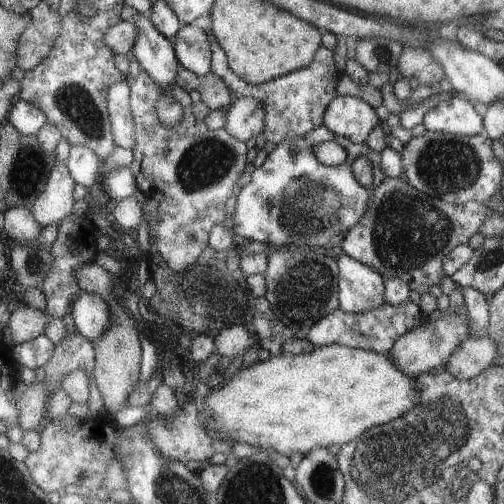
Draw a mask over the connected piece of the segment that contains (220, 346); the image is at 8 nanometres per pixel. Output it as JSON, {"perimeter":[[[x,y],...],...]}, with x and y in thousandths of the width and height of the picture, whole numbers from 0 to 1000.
{"perimeter":[[[470,643],[454,645],[423,669],[423,700],[460,712],[464,706],[480,706],[494,690],[512,690],[512,683],[498,653]]]}

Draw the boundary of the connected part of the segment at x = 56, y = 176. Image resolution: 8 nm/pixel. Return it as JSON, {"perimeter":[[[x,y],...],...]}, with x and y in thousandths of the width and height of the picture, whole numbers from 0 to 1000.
{"perimeter":[[[105,302],[85,377],[58,413],[69,440],[89,450],[137,429],[147,403],[145,369],[127,319]]]}

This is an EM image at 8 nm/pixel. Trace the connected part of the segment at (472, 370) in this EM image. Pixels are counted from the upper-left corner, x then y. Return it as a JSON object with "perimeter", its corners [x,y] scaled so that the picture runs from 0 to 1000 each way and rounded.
{"perimeter":[[[966,665],[929,669],[891,702],[879,730],[907,754],[935,750],[976,722],[988,704],[982,687],[986,679]]]}

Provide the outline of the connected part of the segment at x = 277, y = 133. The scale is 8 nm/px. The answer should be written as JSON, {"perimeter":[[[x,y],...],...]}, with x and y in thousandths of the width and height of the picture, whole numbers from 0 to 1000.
{"perimeter":[[[415,52],[405,65],[419,87],[417,141],[442,159],[464,194],[506,194],[506,198],[514,198],[522,222],[528,222],[520,260],[532,292],[554,286],[565,274],[601,270],[613,258],[637,248],[639,222],[645,218],[645,210],[665,194],[665,169],[671,161],[669,153],[675,149],[665,139],[659,99],[637,89],[609,131],[589,135],[589,139],[569,143],[562,151],[550,151],[550,155],[518,167],[490,167],[486,159],[478,159],[470,147],[462,147],[462,141],[454,139],[444,103],[431,87],[431,79],[423,77]]]}

